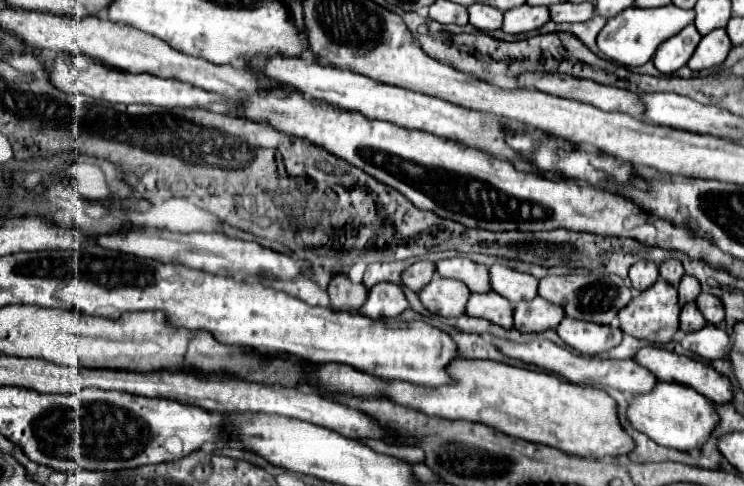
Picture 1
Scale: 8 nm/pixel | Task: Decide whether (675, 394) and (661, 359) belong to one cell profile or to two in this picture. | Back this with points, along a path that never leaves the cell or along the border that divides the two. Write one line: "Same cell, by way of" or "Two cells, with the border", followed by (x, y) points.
Two cells, with the border (657, 381), (687, 385), (712, 402)

